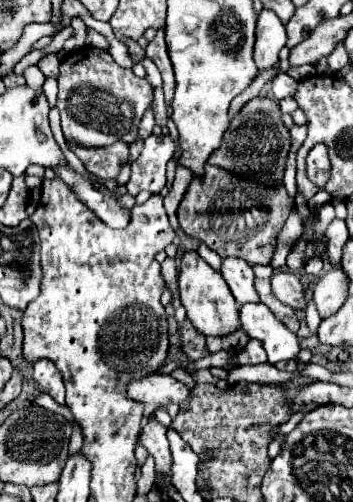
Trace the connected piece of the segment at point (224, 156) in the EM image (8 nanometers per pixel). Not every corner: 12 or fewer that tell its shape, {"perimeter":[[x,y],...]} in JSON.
{"perimeter":[[271,98],[249,100],[209,156],[279,188],[291,134]]}

